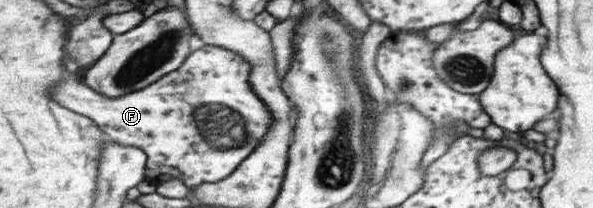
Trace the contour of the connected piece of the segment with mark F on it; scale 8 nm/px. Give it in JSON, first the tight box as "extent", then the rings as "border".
{"extent":[51,44,273,188],"border":[[[198,44],[195,52],[178,70],[160,77],[154,84],[139,91],[114,98],[69,77],[53,86],[51,93],[64,108],[95,120],[112,141],[141,148],[149,158],[149,178],[152,178],[152,166],[156,168],[156,174],[168,174],[170,170],[172,178],[176,178],[178,170],[178,178],[190,184],[190,188],[196,188],[206,182],[220,182],[228,178],[258,148],[273,123],[271,110],[250,84],[250,73],[251,64],[241,54],[215,44]]]}

